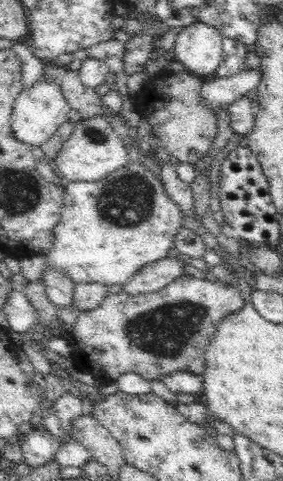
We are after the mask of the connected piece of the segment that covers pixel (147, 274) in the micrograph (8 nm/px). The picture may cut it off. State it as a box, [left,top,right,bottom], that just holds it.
[122,258,190,296]

